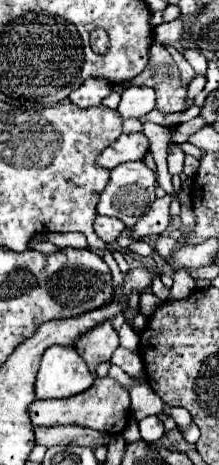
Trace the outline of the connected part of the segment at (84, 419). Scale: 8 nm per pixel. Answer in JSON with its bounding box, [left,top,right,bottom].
[29,378,130,434]

